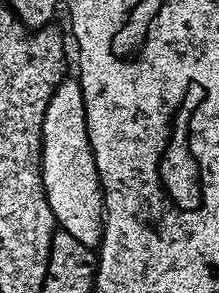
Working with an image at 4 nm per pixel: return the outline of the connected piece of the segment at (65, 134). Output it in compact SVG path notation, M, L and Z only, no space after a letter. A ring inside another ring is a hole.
M65 79L55 88L49 107L43 120L43 186L47 192L49 205L55 216L58 228L73 235L77 243L89 245L93 225L97 223L97 207L103 207L103 186L99 184L99 172L95 166L95 156L91 150L91 141L87 137L87 106L83 104L83 88L75 79Z

